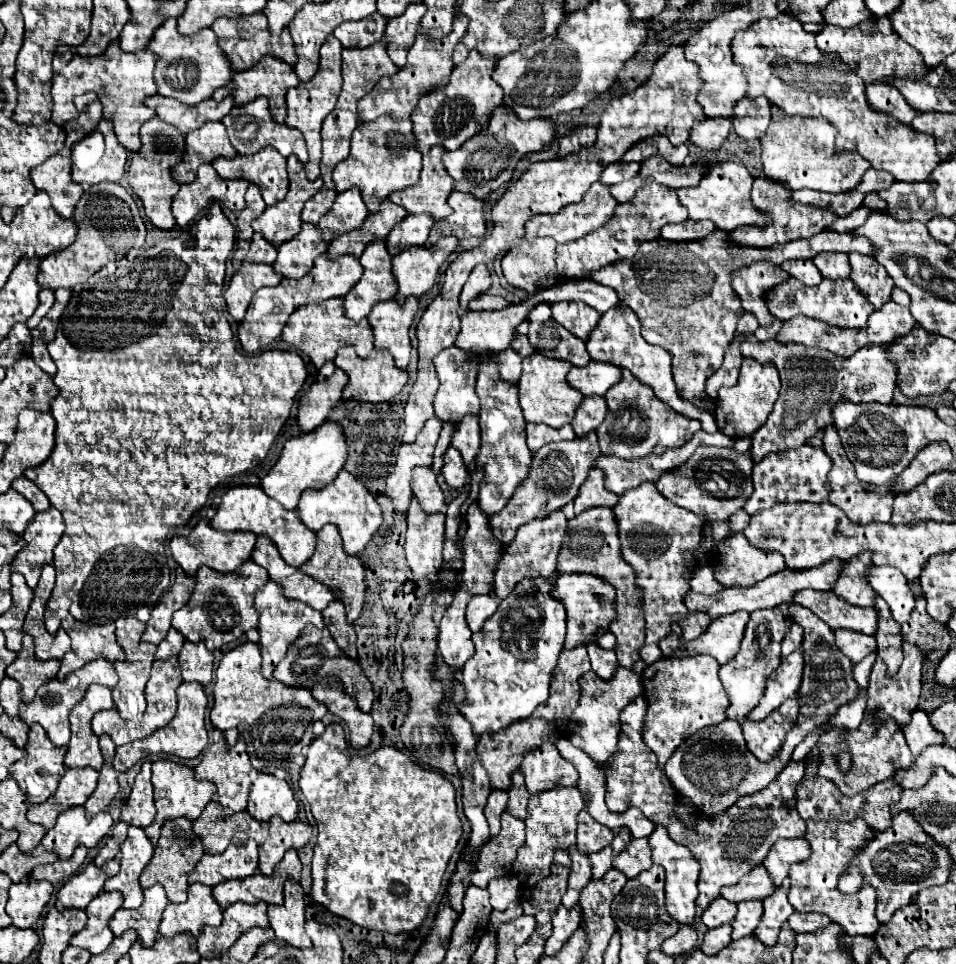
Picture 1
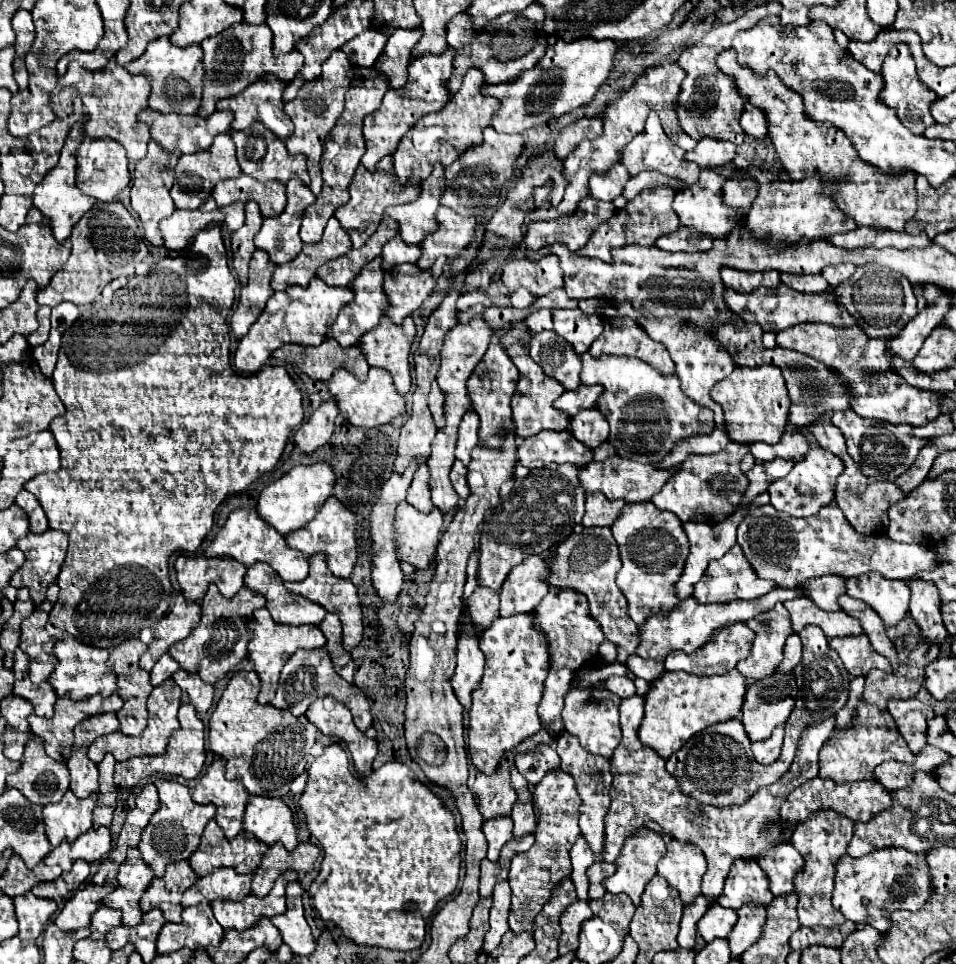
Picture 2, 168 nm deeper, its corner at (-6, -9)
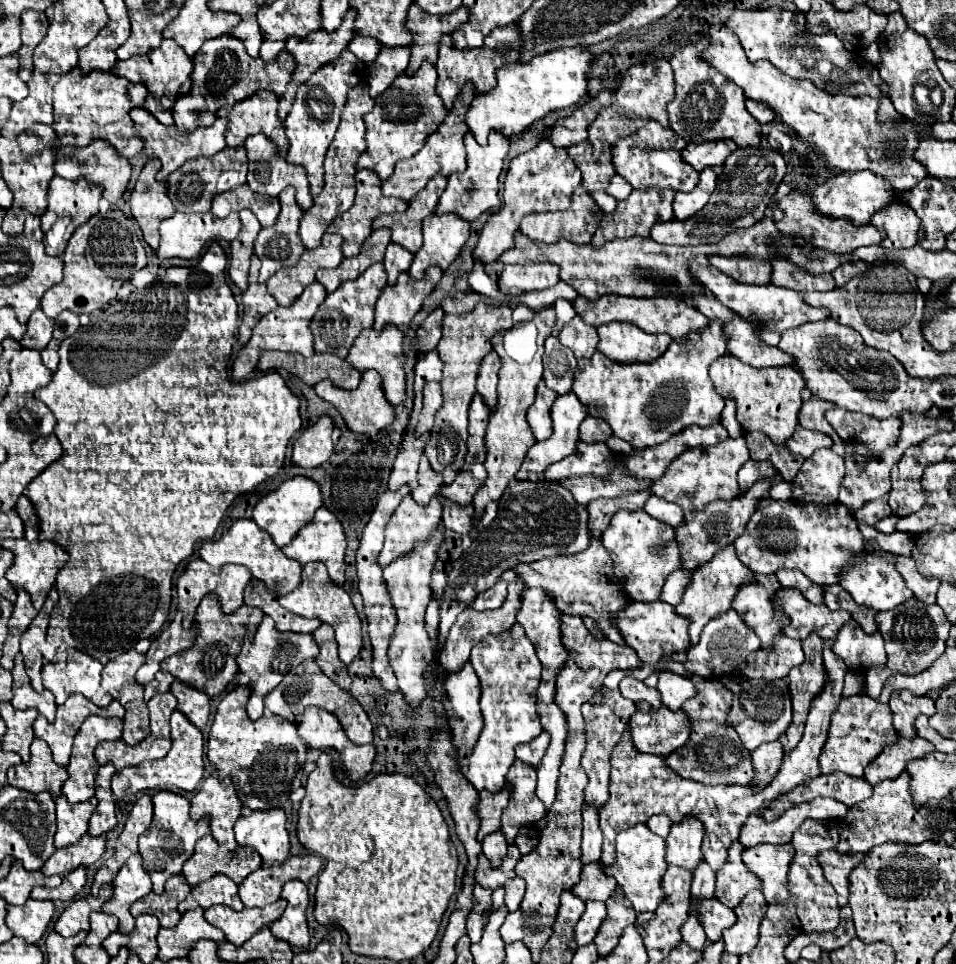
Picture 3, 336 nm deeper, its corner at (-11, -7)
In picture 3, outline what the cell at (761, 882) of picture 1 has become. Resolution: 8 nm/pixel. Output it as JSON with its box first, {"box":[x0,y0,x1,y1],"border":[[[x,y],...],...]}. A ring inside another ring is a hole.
{"box":[715,842,761,908],"border":[[[741,842],[731,844],[727,864],[717,872],[715,898],[727,904],[729,908],[735,908],[749,890],[755,890],[755,888],[761,890],[759,878],[751,874],[747,866],[743,866],[741,854],[743,854],[743,844]]]}

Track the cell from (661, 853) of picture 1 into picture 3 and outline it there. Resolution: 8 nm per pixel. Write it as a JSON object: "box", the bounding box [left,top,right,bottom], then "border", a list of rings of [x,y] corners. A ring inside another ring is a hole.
{"box":[667,818,703,872],"border":[[[685,818],[679,824],[671,826],[667,836],[667,864],[681,866],[689,872],[695,872],[699,862],[703,860],[701,844],[703,844],[703,824],[697,818]]]}

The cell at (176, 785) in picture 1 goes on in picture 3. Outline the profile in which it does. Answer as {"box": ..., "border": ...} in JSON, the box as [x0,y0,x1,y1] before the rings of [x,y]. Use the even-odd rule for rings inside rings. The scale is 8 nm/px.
{"box":[139,790,209,894],"border":[[[161,790],[161,792],[153,794],[153,806],[155,806],[153,822],[139,836],[139,854],[143,856],[143,866],[151,876],[153,892],[161,894],[167,878],[173,874],[179,874],[185,860],[189,860],[193,856],[195,842],[199,838],[203,838],[205,834],[209,834],[209,824],[207,824],[207,820],[191,820],[191,816],[189,816],[191,802],[185,796],[169,792],[169,790]]]}

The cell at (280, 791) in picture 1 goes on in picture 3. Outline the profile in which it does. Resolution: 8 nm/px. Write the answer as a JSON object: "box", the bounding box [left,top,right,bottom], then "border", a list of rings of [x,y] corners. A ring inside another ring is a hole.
{"box":[235,808,291,868],"border":[[[281,808],[243,814],[235,824],[239,846],[249,846],[263,858],[263,868],[283,862],[291,852],[287,814]]]}

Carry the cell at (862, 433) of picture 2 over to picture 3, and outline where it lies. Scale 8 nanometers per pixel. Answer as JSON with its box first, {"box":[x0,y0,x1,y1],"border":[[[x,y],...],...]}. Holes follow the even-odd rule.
{"box":[825,408,901,452],"border":[[[831,408],[825,412],[825,418],[845,442],[855,440],[855,444],[863,444],[871,452],[885,452],[887,448],[895,448],[895,440],[899,438],[901,420],[897,416],[875,420],[859,412]]]}

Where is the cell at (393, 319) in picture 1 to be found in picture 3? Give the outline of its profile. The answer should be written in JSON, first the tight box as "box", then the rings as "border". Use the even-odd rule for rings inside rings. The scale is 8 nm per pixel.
{"box":[347,324,407,404],"border":[[[385,324],[383,330],[375,330],[375,328],[367,328],[363,330],[355,344],[351,346],[349,350],[349,356],[347,356],[347,362],[351,366],[355,366],[359,372],[365,372],[365,370],[377,370],[381,376],[383,376],[383,390],[387,394],[387,400],[391,404],[403,404],[407,400],[407,392],[405,392],[405,360],[407,360],[407,354],[405,354],[405,332],[401,328],[395,328],[393,324]]]}

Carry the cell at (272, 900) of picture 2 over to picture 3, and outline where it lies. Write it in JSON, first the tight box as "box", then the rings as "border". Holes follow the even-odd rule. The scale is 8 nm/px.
{"box":[205,898,287,946],"border":[[[279,898],[275,904],[269,904],[267,908],[243,908],[239,912],[223,904],[215,904],[215,908],[205,910],[205,918],[209,924],[215,924],[217,928],[221,928],[229,942],[233,942],[235,946],[241,946],[263,926],[269,926],[273,920],[283,916],[285,904],[287,902]]]}

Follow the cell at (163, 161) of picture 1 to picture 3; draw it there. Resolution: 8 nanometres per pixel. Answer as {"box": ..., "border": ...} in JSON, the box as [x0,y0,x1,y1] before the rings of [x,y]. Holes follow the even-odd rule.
{"box":[131,159,175,250],"border":[[[149,159],[142,168],[137,184],[131,192],[131,214],[139,222],[145,242],[157,250],[159,246],[159,224],[161,220],[175,214],[175,206],[167,196],[167,180],[157,180],[160,162]]]}

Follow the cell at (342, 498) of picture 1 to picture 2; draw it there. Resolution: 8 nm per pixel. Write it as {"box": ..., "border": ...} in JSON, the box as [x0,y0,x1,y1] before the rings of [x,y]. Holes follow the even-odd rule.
{"box":[286,496,356,578],"border":[[[330,496],[322,504],[322,508],[314,516],[314,520],[310,520],[302,530],[296,530],[294,534],[286,536],[286,544],[290,548],[294,548],[294,550],[304,552],[306,556],[322,552],[326,556],[326,564],[328,564],[330,572],[336,578],[348,578],[352,568],[354,568],[354,564],[356,564],[354,530],[356,530],[356,516],[346,506],[342,506],[342,502],[338,502],[334,496]]]}

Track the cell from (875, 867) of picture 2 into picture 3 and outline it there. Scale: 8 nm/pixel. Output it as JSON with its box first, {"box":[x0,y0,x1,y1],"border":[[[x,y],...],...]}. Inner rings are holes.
{"box":[819,850,863,907],"border":[[[825,850],[819,854],[819,864],[823,866],[825,878],[837,890],[840,907],[848,904],[850,896],[849,875],[861,860],[863,860],[863,854],[851,856],[851,854],[839,854],[837,850]]]}

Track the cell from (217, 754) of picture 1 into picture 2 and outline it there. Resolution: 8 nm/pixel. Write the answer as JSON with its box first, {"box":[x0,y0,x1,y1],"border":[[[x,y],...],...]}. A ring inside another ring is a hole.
{"box":[192,760,248,840],"border":[[[216,760],[208,766],[204,778],[200,778],[198,786],[192,790],[192,800],[196,804],[216,806],[214,820],[224,830],[226,840],[232,840],[236,834],[240,834],[248,794],[246,790],[242,790],[240,782],[226,780],[222,760]]]}

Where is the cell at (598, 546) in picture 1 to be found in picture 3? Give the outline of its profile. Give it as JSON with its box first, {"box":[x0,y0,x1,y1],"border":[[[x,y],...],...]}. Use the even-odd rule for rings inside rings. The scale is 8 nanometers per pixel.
{"box":[515,536,629,644],"border":[[[591,536],[589,548],[575,556],[543,558],[537,562],[519,564],[515,570],[525,580],[527,586],[543,588],[553,598],[555,606],[563,614],[573,614],[573,616],[581,616],[581,618],[589,616],[591,620],[595,620],[599,624],[599,628],[607,640],[625,644],[623,636],[619,636],[619,630],[615,628],[615,612],[619,612],[619,608],[625,608],[629,604],[629,600],[623,598],[623,590],[615,580],[613,568],[615,568],[615,560],[613,560],[611,552],[607,552],[607,548],[603,548],[601,538]]]}

